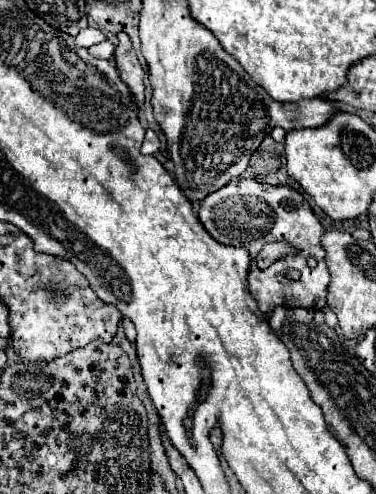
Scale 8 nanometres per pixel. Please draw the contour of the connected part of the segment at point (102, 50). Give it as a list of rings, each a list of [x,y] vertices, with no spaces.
[[[105,40],[105,42],[101,42],[101,44],[95,44],[95,46],[91,46],[89,48],[89,54],[93,56],[93,58],[111,58],[113,56],[113,50],[115,50],[115,46],[109,42],[109,40]]]

